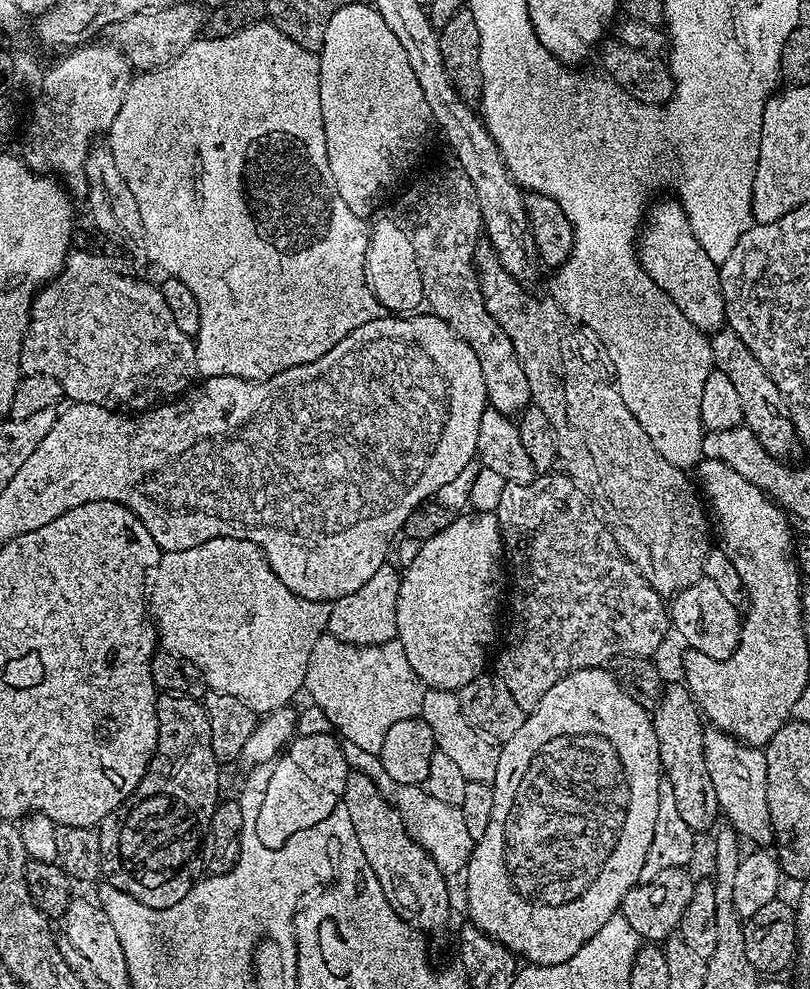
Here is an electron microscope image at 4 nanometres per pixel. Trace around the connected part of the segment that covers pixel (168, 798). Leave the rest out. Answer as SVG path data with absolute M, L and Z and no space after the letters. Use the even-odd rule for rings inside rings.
M173 692L159 693L156 697L156 717L158 718L156 753L152 756L147 770L144 771L144 776L138 782L135 790L114 811L106 814L104 821L98 825L100 841L102 842L102 866L100 870L103 879L111 887L130 894L138 902L142 902L151 908L169 908L178 902L182 902L182 898L186 898L186 894L190 894L194 879L201 875L200 843L205 843L208 823L222 796L222 793L220 793L220 772L222 772L222 765L214 758L214 750L210 746L210 722L206 718L206 710L204 709L203 703L197 697L187 696L186 694L174 694Z

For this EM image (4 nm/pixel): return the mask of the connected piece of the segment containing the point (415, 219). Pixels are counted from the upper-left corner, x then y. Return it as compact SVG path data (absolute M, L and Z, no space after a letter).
M458 166L451 167L436 168L418 177L392 205L379 209L370 224L364 278L381 309L405 317L433 316L446 322L478 354L490 407L515 417L529 407L530 382L526 382L526 370L522 370L506 330L490 318L490 310L482 302L474 263L476 232L478 236L482 228L480 207L470 178Z

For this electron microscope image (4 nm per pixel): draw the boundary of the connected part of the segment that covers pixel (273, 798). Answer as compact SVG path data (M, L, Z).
M331 731L309 736L297 735L271 765L268 781L263 781L264 797L258 810L258 838L262 846L280 848L298 830L322 822L342 802L350 771L344 744Z

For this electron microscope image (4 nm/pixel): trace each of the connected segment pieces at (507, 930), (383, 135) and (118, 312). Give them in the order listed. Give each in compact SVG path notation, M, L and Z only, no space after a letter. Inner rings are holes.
M583 668L562 678L538 702L538 706L527 713L522 722L522 730L514 738L503 741L499 749L498 770L492 779L494 790L494 810L490 814L490 826L486 834L472 845L472 856L464 880L464 892L468 895L468 916L471 923L480 927L487 936L502 942L521 961L528 964L557 964L566 962L598 934L598 930L611 925L612 915L620 910L622 898L630 889L641 883L642 862L646 862L646 850L654 839L654 821L658 818L658 782L662 779L658 738L654 734L649 709L638 706L622 686L612 677L611 671L599 668Z
M349 2L337 10L326 26L326 38L318 55L322 122L326 130L330 174L334 174L342 202L346 202L356 216L368 218L385 203L384 195L415 166L432 124L430 106L426 106L422 86L418 86L418 78L414 78L414 70L398 38L394 38L390 26L382 22L382 14L378 14L371 3Z
M69 251L60 275L54 280L49 280L41 287L36 297L32 300L32 311L28 318L28 328L24 332L22 342L22 354L20 355L20 371L23 375L46 374L46 378L54 378L58 386L62 386L65 397L77 404L93 404L103 408L111 408L125 414L135 414L141 410L147 410L161 402L172 402L181 394L193 387L197 379L196 371L196 342L193 337L182 334L182 329L174 323L174 317L170 315L170 306L166 306L166 298L162 298L159 287L155 283L147 284L144 280L136 280L135 275L124 276L118 269L109 264L103 254L92 252Z

